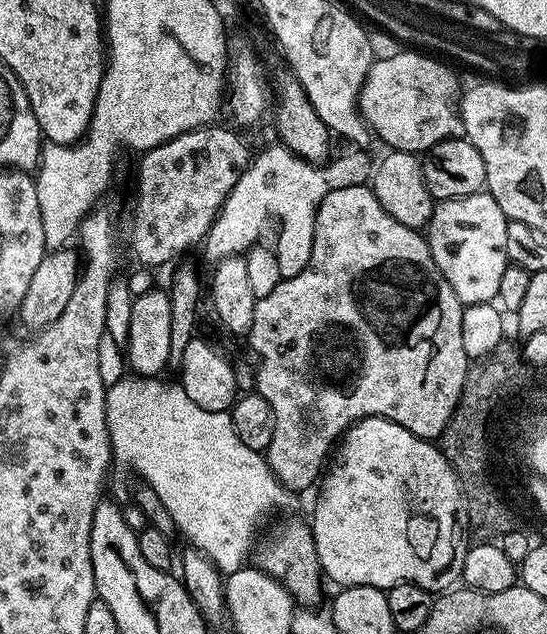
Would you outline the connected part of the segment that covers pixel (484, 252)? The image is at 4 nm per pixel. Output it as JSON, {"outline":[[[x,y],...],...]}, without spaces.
{"outline":[[[485,191],[439,201],[428,226],[428,240],[436,267],[448,279],[463,306],[493,302],[500,291],[500,278],[508,264],[508,227],[500,203]]]}

